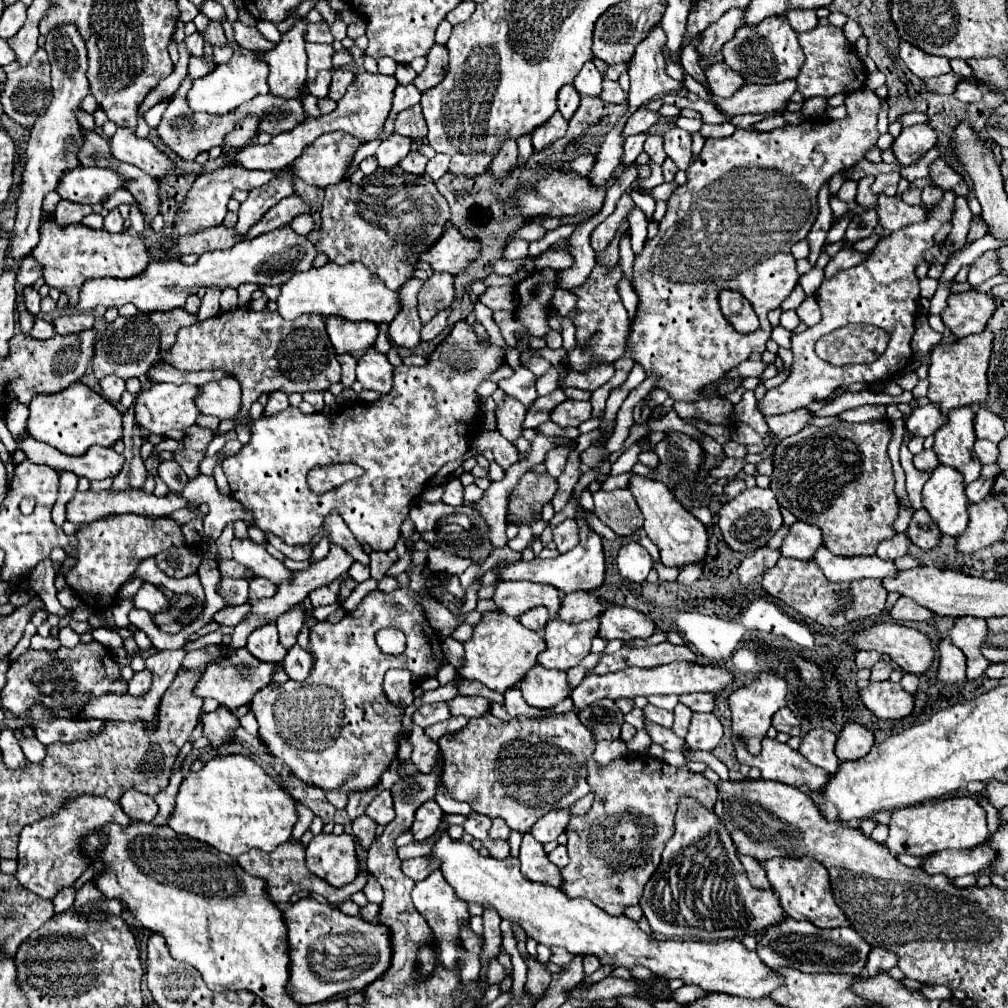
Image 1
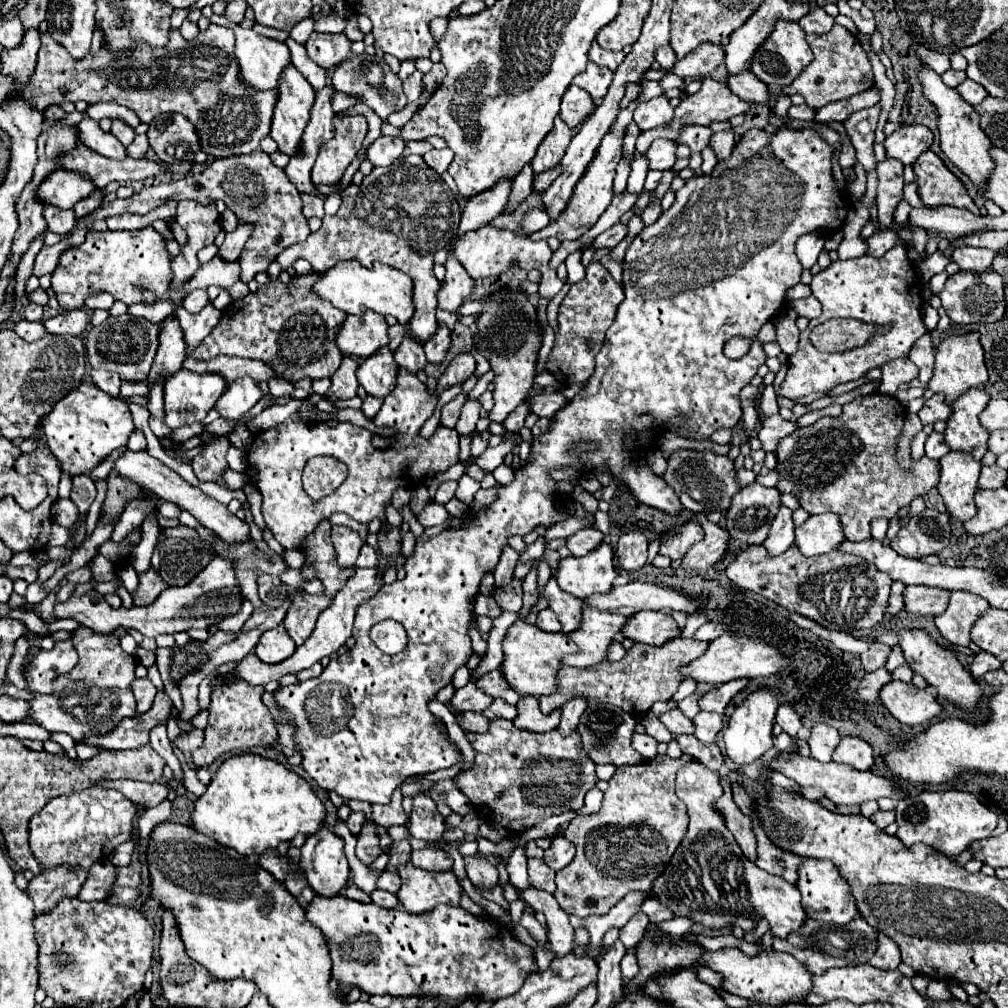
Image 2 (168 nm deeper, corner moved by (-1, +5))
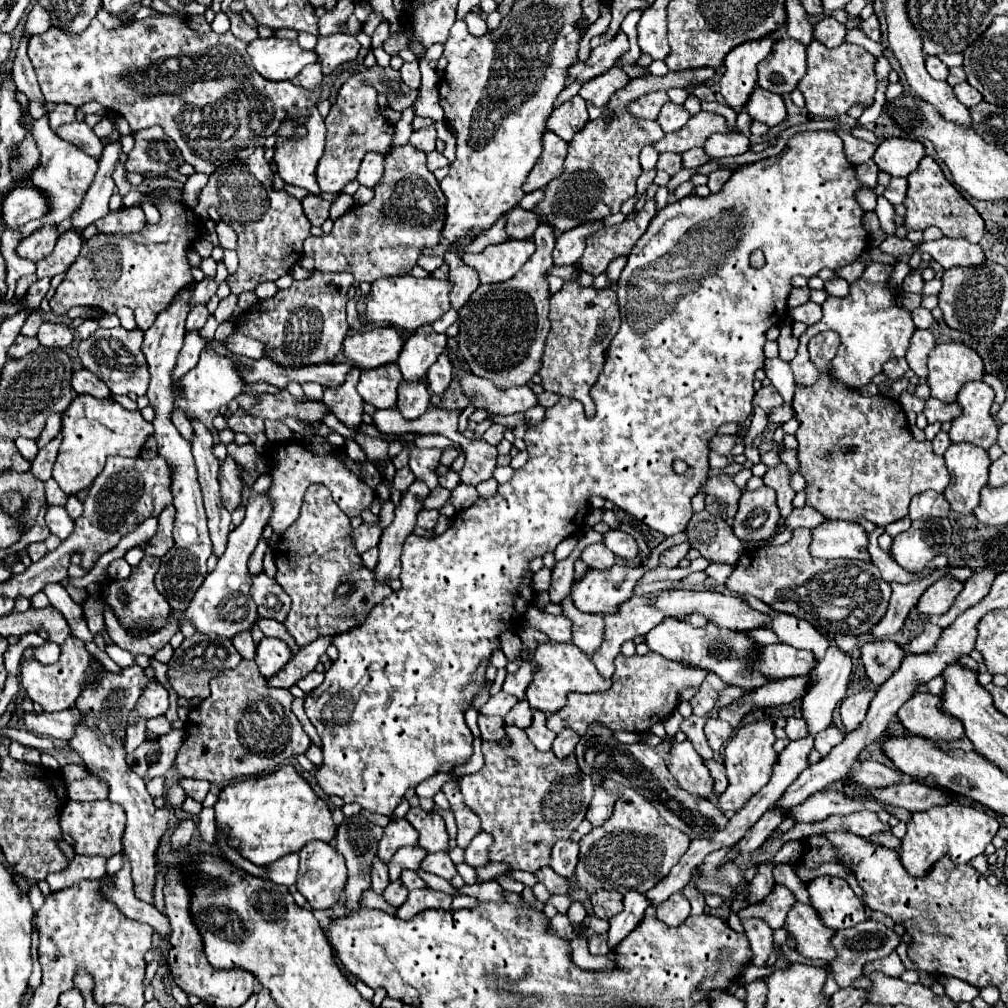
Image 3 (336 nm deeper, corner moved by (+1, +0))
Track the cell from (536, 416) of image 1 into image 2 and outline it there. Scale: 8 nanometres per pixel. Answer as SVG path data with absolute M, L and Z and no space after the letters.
M525 400L517 410L513 410L513 414L505 420L503 426L505 426L507 430L511 430L511 432L519 432L519 430L523 428L523 422L525 422L527 414L531 414L531 410L529 410L529 402Z

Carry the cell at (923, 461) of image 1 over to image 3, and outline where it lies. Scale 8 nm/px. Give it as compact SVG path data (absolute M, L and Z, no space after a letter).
M939 431L939 433L937 433L937 437L933 439L933 449L935 449L935 453L937 453L937 455L943 455L943 453L947 451L947 447L949 447L949 445L951 445L949 433Z

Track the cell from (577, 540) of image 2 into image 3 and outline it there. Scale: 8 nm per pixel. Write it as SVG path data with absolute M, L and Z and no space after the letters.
M595 543L595 545L589 545L583 553L581 553L581 559L589 565L589 567L595 567L595 569L609 569L617 563L617 555L613 551L609 551L603 543Z

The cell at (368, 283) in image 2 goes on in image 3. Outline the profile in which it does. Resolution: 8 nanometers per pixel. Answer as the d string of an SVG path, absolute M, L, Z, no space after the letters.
M383 277L371 283L371 299L367 301L367 319L371 323L391 323L399 329L417 329L425 323L435 323L443 313L451 309L449 305L451 281L441 281L435 277L415 279L403 277Z

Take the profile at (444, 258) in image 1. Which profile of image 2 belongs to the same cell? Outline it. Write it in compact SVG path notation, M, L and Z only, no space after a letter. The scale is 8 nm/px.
M483 226L481 230L471 230L469 234L455 236L447 248L447 254L455 256L471 278L485 278L485 276L497 278L501 272L505 272L511 266L511 262L519 262L519 268L523 268L523 270L533 270L533 268L541 270L542 278L538 293L543 298L553 300L559 294L559 290L563 288L563 282L557 278L557 272L547 266L553 252L545 240L533 242L533 240L521 238L519 234L513 234L509 230L499 230L495 226Z

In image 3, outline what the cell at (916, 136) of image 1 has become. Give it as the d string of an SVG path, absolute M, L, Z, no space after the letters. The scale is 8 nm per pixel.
M891 137L877 147L873 161L881 171L889 173L891 177L907 177L909 173L917 171L923 157L925 147L919 141Z

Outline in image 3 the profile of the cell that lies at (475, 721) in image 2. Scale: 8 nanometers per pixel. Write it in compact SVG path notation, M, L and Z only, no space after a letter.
M479 715L479 729L483 741L501 741L505 737L503 717L485 717Z

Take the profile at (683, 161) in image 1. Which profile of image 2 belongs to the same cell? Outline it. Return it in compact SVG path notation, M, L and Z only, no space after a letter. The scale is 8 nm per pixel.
M685 126L685 130L681 130L681 134L675 142L685 144L691 152L701 152L709 144L711 134L713 132L705 126Z

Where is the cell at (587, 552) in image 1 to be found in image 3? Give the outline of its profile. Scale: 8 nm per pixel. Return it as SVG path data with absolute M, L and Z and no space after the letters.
M613 565L611 569L599 571L599 569L589 569L585 577L573 585L571 599L575 607L579 607L585 613L615 613L621 603L633 597L633 587L643 575L643 567L629 567L629 565Z

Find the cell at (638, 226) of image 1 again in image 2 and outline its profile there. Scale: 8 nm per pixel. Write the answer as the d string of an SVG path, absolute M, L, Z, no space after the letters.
M637 156L637 160L633 162L631 166L631 174L629 174L629 180L627 180L627 192L633 194L633 196L639 196L643 194L643 182L645 182L645 176L647 176L647 162Z

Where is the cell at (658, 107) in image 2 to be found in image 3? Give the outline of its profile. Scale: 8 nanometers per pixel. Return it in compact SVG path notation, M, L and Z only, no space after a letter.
M665 103L663 109L659 111L657 123L661 125L661 129L665 133L673 133L673 131L679 131L687 123L687 119L691 119L691 115L689 115L689 111L683 105Z

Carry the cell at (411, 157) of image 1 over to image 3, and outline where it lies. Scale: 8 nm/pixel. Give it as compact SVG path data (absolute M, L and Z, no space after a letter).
M425 127L425 129L419 129L411 135L411 145L423 153L429 153L435 149L435 139L437 139L437 131L435 127Z

